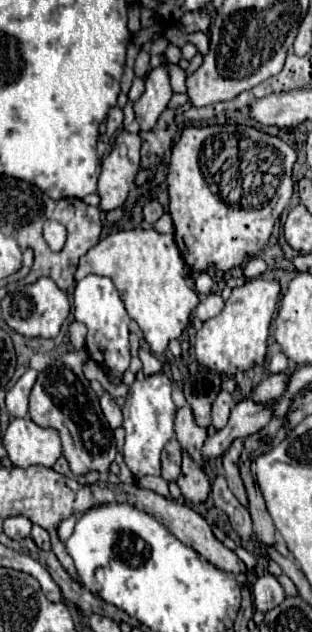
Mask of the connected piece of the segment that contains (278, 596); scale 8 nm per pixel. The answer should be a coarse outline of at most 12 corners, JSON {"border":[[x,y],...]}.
{"border":[[270,573],[252,587],[254,607],[262,613],[286,599],[284,587]]}

